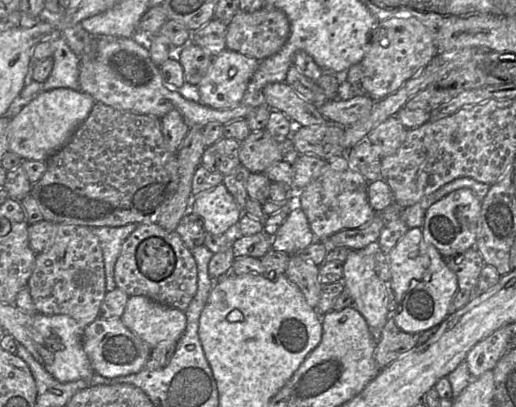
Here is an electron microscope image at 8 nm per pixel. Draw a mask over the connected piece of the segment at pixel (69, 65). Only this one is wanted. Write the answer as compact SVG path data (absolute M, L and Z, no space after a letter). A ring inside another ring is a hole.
M61 32L50 34L54 36L52 71L44 83L32 81L20 92L20 97L27 99L37 97L44 91L50 91L56 88L70 88L80 91L79 85L79 64L80 57L77 56L68 46Z

